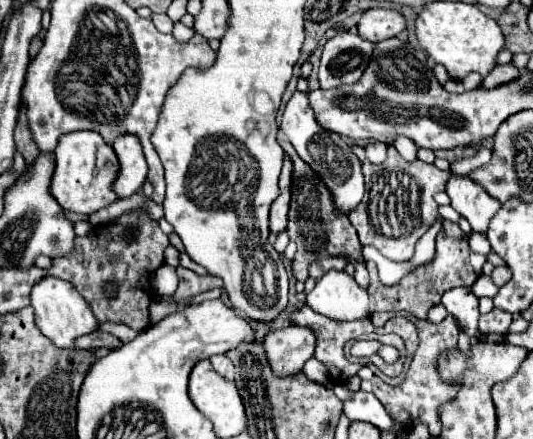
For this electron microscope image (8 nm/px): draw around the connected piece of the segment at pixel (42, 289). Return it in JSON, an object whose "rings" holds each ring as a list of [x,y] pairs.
{"rings":[[[45,277],[41,281],[37,281],[33,285],[33,291],[29,295],[31,305],[35,309],[35,323],[41,329],[41,333],[45,337],[49,337],[57,347],[73,347],[73,339],[85,333],[91,333],[97,329],[97,319],[93,317],[89,305],[85,303],[85,299],[77,293],[77,289],[65,281],[65,279],[57,279],[57,277]]]}

